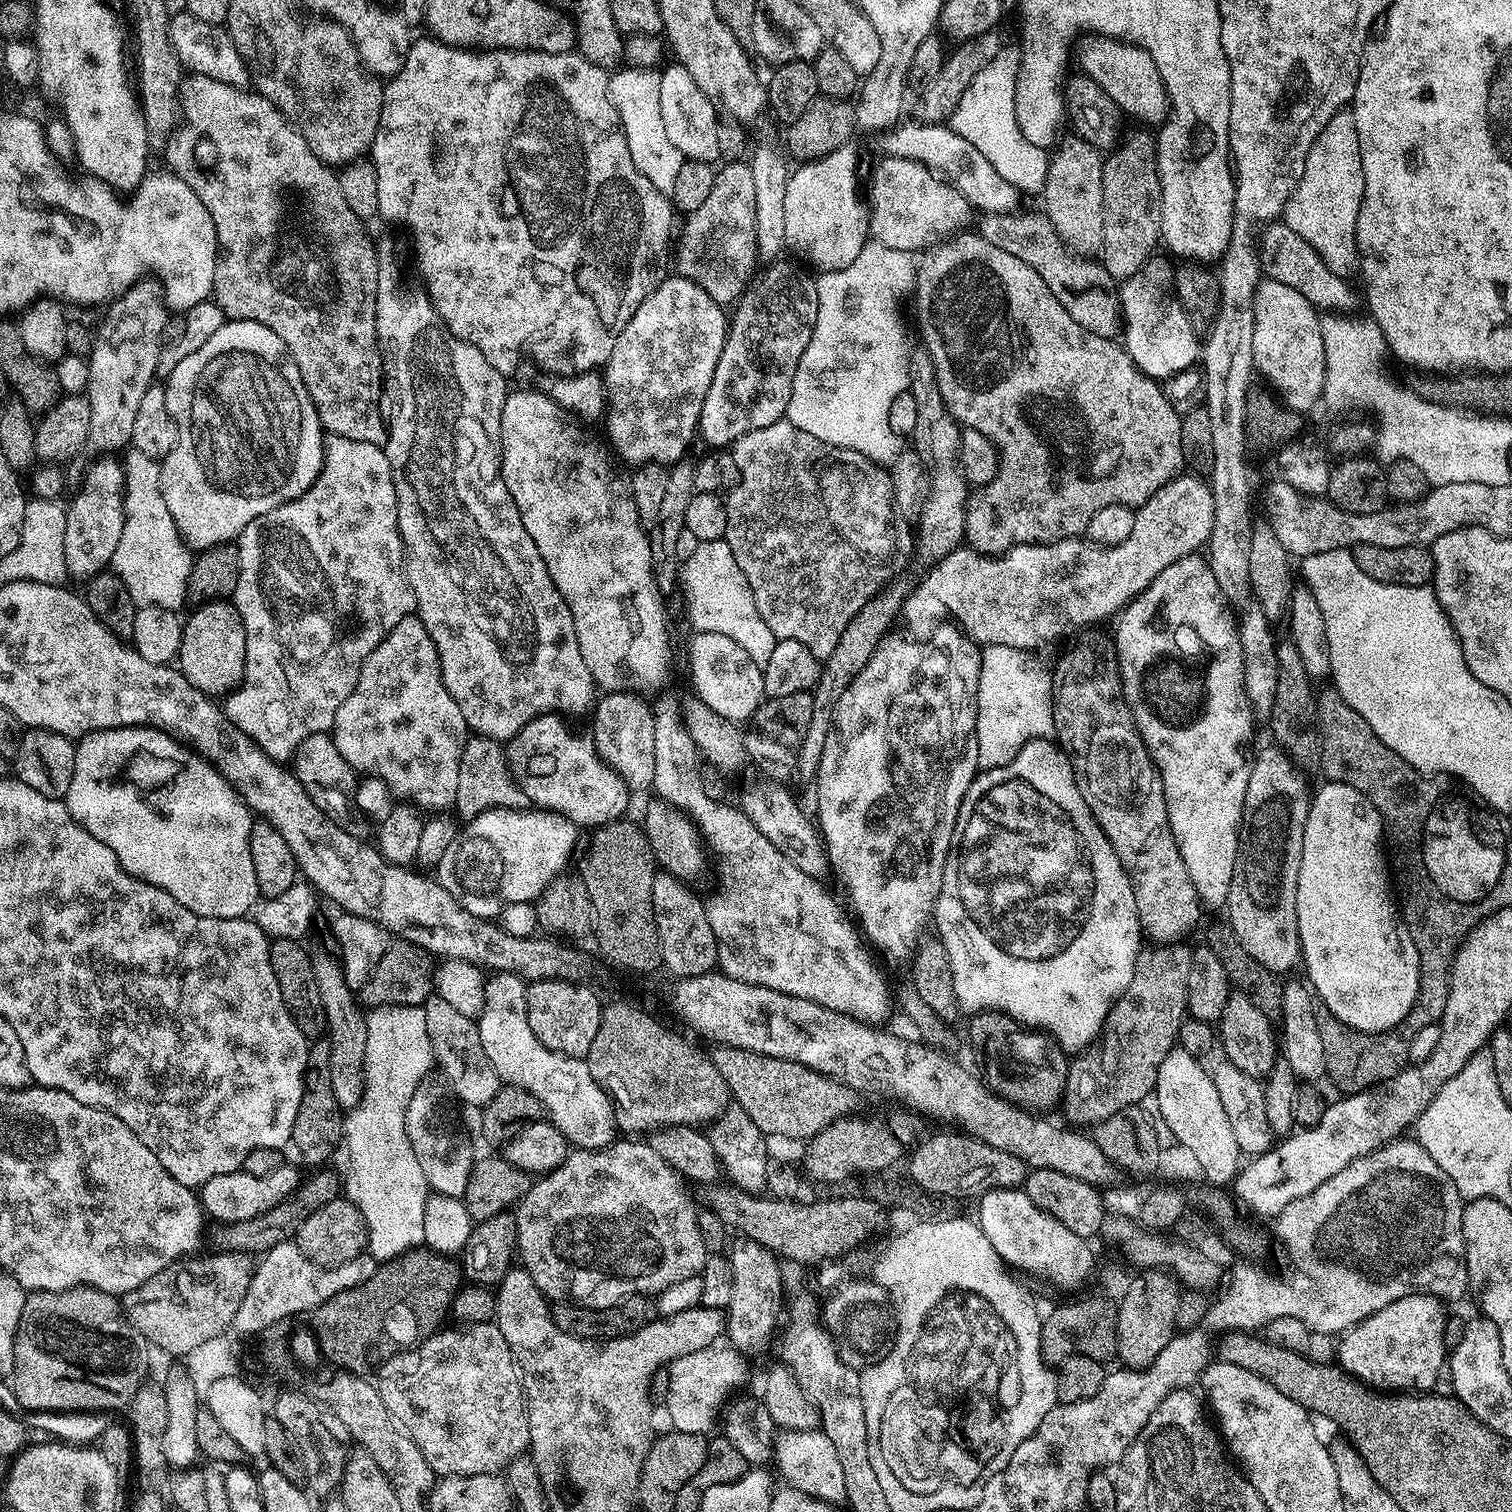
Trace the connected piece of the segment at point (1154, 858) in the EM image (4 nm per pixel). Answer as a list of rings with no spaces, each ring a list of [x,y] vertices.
[[[1100,630],[1085,631],[1088,633],[1081,638],[1080,644],[1074,645],[1073,648],[1057,662],[1056,669],[1051,669],[1052,713],[1054,714],[1054,722],[1056,723],[1058,744],[1059,747],[1063,748],[1068,754],[1068,761],[1072,763],[1072,769],[1076,775],[1076,785],[1082,794],[1082,798],[1086,802],[1086,806],[1090,806],[1090,810],[1094,814],[1098,826],[1102,826],[1102,830],[1106,834],[1110,846],[1114,846],[1114,854],[1118,854],[1118,858],[1122,862],[1122,866],[1130,878],[1132,889],[1134,890],[1134,906],[1138,906],[1138,922],[1140,923],[1141,933],[1143,933],[1147,939],[1149,936],[1149,938],[1152,939],[1151,943],[1156,946],[1178,944],[1185,939],[1184,935],[1199,922],[1200,912],[1202,913],[1202,905],[1198,898],[1198,890],[1194,890],[1194,882],[1190,882],[1190,870],[1186,870],[1186,862],[1182,862],[1182,854],[1178,850],[1178,842],[1174,842],[1174,834],[1170,830],[1170,818],[1166,810],[1166,794],[1162,786],[1160,772],[1156,768],[1156,764],[1150,758],[1150,754],[1146,750],[1146,746],[1142,742],[1139,732],[1136,730],[1136,723],[1130,714],[1130,706],[1124,701],[1124,691],[1120,685],[1120,671],[1118,670],[1118,662],[1116,661],[1116,645],[1113,637],[1111,635],[1103,636],[1102,633],[1096,631]]]

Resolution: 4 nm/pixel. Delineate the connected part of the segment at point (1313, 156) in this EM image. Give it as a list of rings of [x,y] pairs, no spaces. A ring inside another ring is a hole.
[[[1338,111],[1338,118],[1329,118],[1312,147],[1301,180],[1289,196],[1282,215],[1295,234],[1304,238],[1325,261],[1344,260],[1356,252],[1356,223],[1364,197],[1364,175],[1360,157],[1360,139],[1356,119],[1351,111]]]

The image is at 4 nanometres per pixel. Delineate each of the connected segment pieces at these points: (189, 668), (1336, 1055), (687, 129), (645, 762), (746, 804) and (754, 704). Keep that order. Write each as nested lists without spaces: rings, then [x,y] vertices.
[[[228,600],[205,602],[195,609],[189,620],[183,621],[178,667],[184,677],[198,690],[216,698],[239,688],[246,666],[246,630],[236,605]]]
[[[1321,1007],[1316,1014],[1316,1021],[1318,1022],[1318,1034],[1322,1034],[1322,1054],[1326,1054],[1326,1066],[1324,1067],[1324,1071],[1326,1073],[1327,1079],[1330,1081],[1332,1079],[1332,1084],[1334,1087],[1337,1088],[1337,1093],[1340,1094],[1355,1094],[1358,1092],[1366,1092],[1369,1088],[1377,1087],[1381,1084],[1385,1084],[1387,1080],[1390,1078],[1394,1078],[1403,1068],[1409,1067],[1410,1061],[1408,1058],[1408,1041],[1409,1037],[1407,1035],[1403,1036],[1403,1031],[1400,1030],[1393,1030],[1391,1032],[1363,1032],[1362,1030],[1354,1030],[1350,1026],[1346,1026],[1344,1023],[1341,1022],[1331,1012],[1328,1008]]]
[[[669,63],[668,69],[660,72],[660,89],[658,90],[658,102],[662,106],[662,122],[666,126],[666,138],[678,146],[678,150],[684,155],[685,160],[697,160],[712,164],[720,160],[718,154],[718,108],[713,97],[702,94],[698,90],[698,82],[690,78],[690,70],[686,70],[683,64]]]
[[[604,694],[597,699],[590,716],[590,735],[596,753],[624,779],[633,793],[640,792],[643,788],[651,789],[654,782],[654,712],[651,707],[648,709],[648,704],[644,700],[647,699],[636,694]]]
[[[771,782],[761,785],[757,792],[748,792],[738,801],[740,811],[750,818],[750,822],[754,822],[754,826],[758,826],[758,830],[762,830],[762,834],[766,834],[766,838],[770,838],[770,842],[774,842],[774,846],[778,846],[778,850],[782,850],[786,858],[790,858],[790,862],[798,866],[798,870],[802,870],[802,874],[810,874],[810,878],[821,882],[827,881],[824,857],[828,855],[828,849],[820,852],[821,844],[816,844],[820,834],[817,825],[804,817],[803,810],[796,805],[795,798],[788,793],[789,789],[785,785]]]
[[[696,632],[693,637],[688,648],[688,660],[697,697],[724,720],[735,724],[741,723],[740,720],[749,721],[765,699],[761,663],[750,658],[750,654],[746,654],[734,638],[726,638],[726,634]]]

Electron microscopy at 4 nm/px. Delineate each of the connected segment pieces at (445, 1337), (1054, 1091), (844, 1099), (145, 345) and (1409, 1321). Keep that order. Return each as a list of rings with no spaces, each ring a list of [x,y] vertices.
[[[496,1323],[464,1324],[456,1327],[460,1328],[445,1327],[443,1330],[437,1330],[428,1339],[420,1341],[419,1344],[407,1350],[397,1351],[397,1356],[390,1357],[391,1355],[389,1355],[383,1361],[385,1364],[380,1368],[380,1380],[378,1379],[380,1397],[382,1402],[386,1402],[386,1410],[390,1410],[390,1414],[394,1414],[396,1421],[408,1431],[410,1438],[414,1438],[418,1450],[422,1450],[422,1458],[426,1458],[426,1462],[437,1477],[503,1473],[513,1460],[529,1451],[528,1405],[524,1399],[524,1382],[520,1375],[520,1367],[517,1366],[512,1348],[506,1342],[506,1338],[502,1338],[502,1330],[498,1330]]]
[[[978,1012],[969,1020],[972,1021],[968,1024],[968,1032],[976,1036],[981,1050],[984,1051],[983,1079],[996,1095],[1020,1108],[1027,1108],[1033,1114],[1048,1114],[1051,1108],[1061,1107],[1070,1060],[1051,1036],[1036,1030],[1026,1030],[1025,1025],[1019,1024],[1013,1016],[1008,1016],[1005,1012]]]
[[[720,1046],[715,1051],[711,1053],[712,1061],[714,1066],[718,1066],[718,1074],[722,1074],[731,1097],[747,1113],[765,1137],[781,1136],[784,1140],[807,1142],[826,1126],[830,1126],[836,1120],[845,1119],[857,1111],[858,1093],[855,1090],[826,1074],[810,1070],[798,1062],[790,1062],[782,1058],[770,1058],[741,1048]]]
[[[145,278],[107,305],[103,320],[95,329],[92,352],[86,358],[90,370],[86,393],[90,402],[90,434],[86,445],[89,453],[120,454],[131,445],[134,417],[142,394],[157,379],[160,347],[165,342],[164,327],[170,312],[161,296],[159,283]]]
[[[1423,1294],[1387,1301],[1384,1308],[1378,1308],[1361,1324],[1354,1325],[1339,1337],[1339,1367],[1377,1390],[1411,1390],[1416,1394],[1424,1394],[1435,1389],[1432,1387],[1436,1384],[1436,1375],[1446,1368],[1446,1349],[1443,1344],[1446,1319],[1444,1308],[1445,1305],[1436,1297]]]

